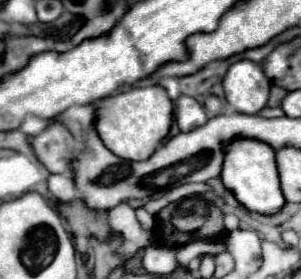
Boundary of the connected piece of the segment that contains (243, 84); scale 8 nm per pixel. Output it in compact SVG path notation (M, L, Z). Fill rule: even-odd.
M238 60L228 68L222 88L228 104L236 112L258 114L258 110L262 110L268 102L270 80L260 64L252 60Z

